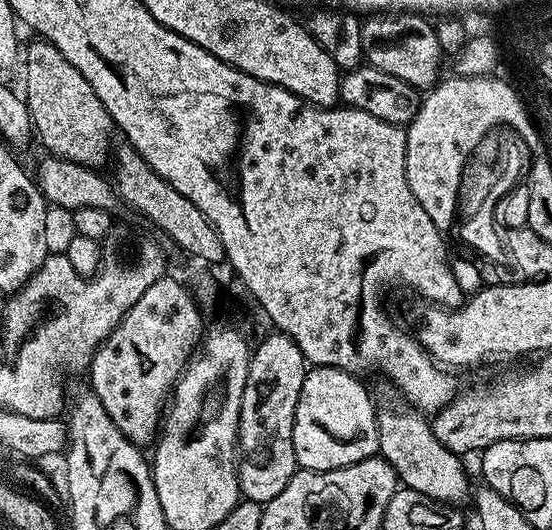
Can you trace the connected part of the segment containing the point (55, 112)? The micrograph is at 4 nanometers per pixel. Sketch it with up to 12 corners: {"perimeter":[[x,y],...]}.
{"perimeter":[[53,44],[25,47],[25,98],[50,154],[102,168],[113,124]]}

